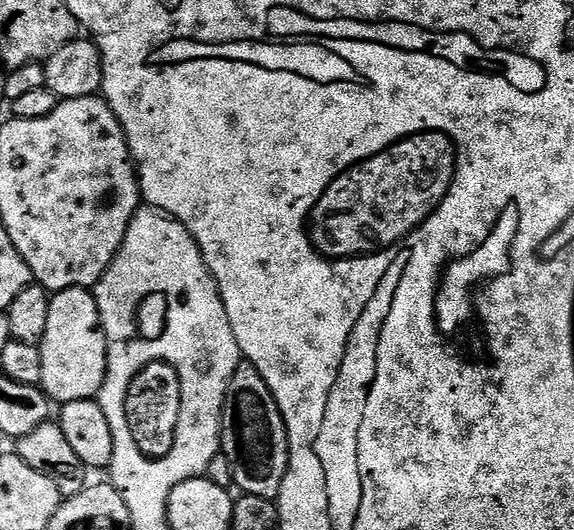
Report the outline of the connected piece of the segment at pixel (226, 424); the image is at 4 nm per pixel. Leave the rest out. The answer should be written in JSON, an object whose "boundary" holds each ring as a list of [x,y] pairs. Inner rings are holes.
{"boundary":[[[247,362],[236,367],[226,386],[220,419],[220,451],[230,464],[231,483],[237,484],[241,493],[270,501],[279,497],[282,478],[288,469],[288,431],[270,386]]]}

